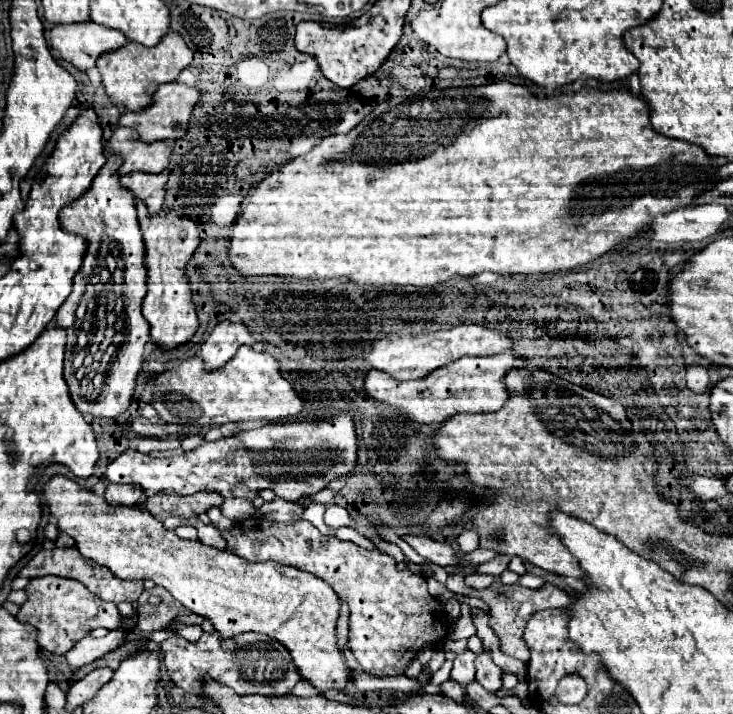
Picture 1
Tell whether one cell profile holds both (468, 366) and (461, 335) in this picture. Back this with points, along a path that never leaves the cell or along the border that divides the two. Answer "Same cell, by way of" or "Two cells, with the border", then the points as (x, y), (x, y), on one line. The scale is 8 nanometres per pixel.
Two cells, with the border (389, 374), (397, 381), (417, 380), (425, 378), (435, 369), (450, 365), (461, 357), (489, 356), (512, 350)

